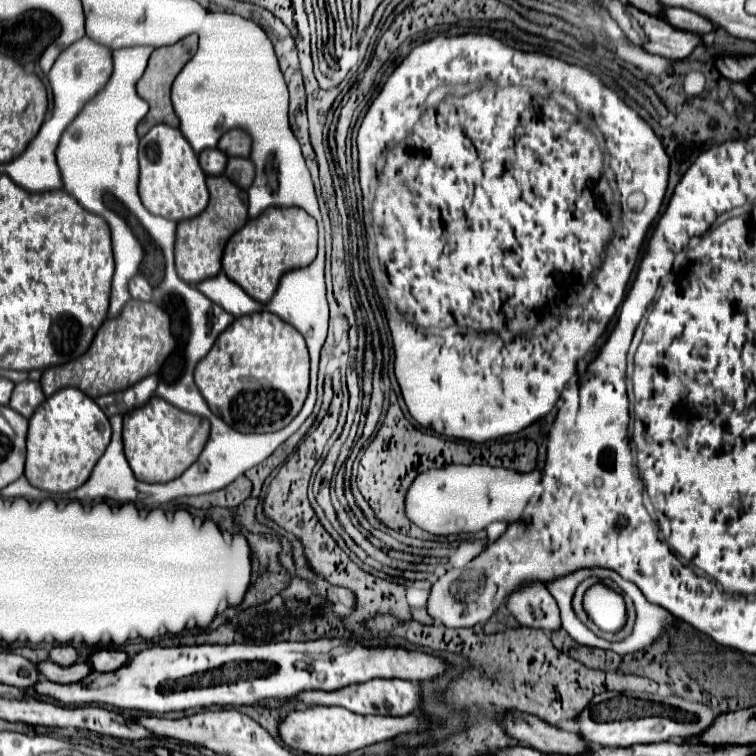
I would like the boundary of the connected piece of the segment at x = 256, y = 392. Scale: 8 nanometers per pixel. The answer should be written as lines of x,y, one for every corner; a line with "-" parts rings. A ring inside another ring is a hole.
256,312
236,318
216,340
214,348
198,362
194,372
196,386
200,388
210,410
220,416
228,426
238,432
276,432
282,430
300,412
310,386
310,358
306,342
298,330
280,320
272,312

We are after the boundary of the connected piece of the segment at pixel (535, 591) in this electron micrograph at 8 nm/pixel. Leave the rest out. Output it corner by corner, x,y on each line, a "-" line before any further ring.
524,584
518,594
508,598
508,608
522,626
540,628
546,632
560,628
560,612
556,600
544,584

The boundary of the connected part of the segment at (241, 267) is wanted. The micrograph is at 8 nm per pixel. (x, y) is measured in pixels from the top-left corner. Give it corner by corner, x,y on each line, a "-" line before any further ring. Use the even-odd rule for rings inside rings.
268,208
258,218
248,220
226,244
222,270
248,296
266,304
282,278
292,268
304,268
316,258
318,226
316,220
302,208

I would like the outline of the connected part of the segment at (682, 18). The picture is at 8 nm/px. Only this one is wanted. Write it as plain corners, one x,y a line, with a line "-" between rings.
666,8
664,10
664,18
668,24
672,24
674,28
680,30
688,30
688,32
696,32
696,34
710,34
716,30
716,26
706,18
698,16
696,12
690,12
686,8

